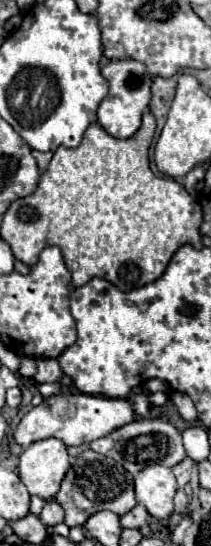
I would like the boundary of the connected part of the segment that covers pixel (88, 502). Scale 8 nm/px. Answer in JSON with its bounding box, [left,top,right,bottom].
[52,450,136,528]

